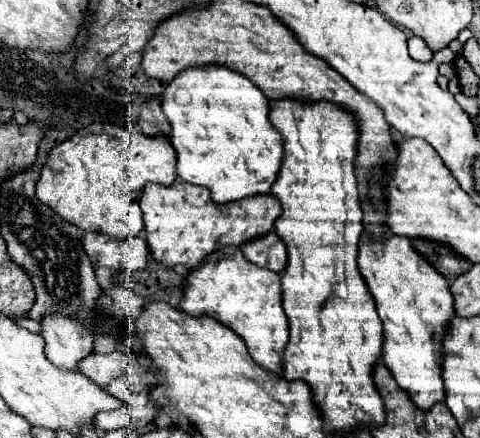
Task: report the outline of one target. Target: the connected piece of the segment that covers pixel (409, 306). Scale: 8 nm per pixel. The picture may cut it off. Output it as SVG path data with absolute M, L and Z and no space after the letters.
M368 235L360 237L360 249L358 249L358 269L374 297L376 311L384 323L384 365L394 375L396 383L410 395L412 403L420 411L428 411L436 403L444 403L444 385L442 385L442 341L448 333L450 319L454 319L454 307L452 307L452 293L448 281L418 257L414 253L410 239L390 235L384 241L372 241Z

